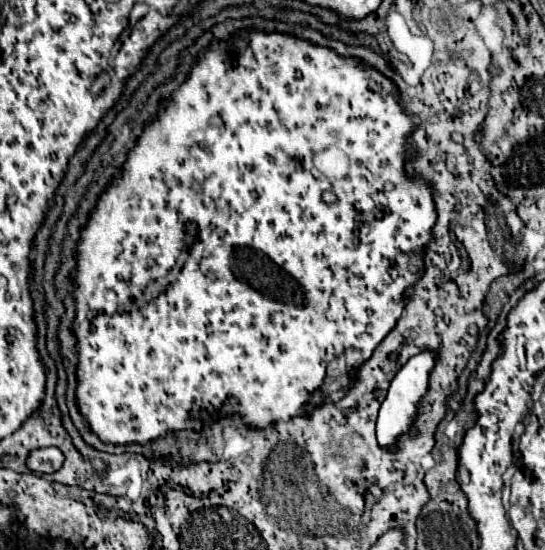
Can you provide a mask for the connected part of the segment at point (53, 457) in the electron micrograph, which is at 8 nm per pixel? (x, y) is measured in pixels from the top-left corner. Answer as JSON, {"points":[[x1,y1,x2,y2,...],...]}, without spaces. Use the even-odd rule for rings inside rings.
{"points":[[45,447,31,453,29,467,37,473,55,473,63,465,63,453,57,447]]}

